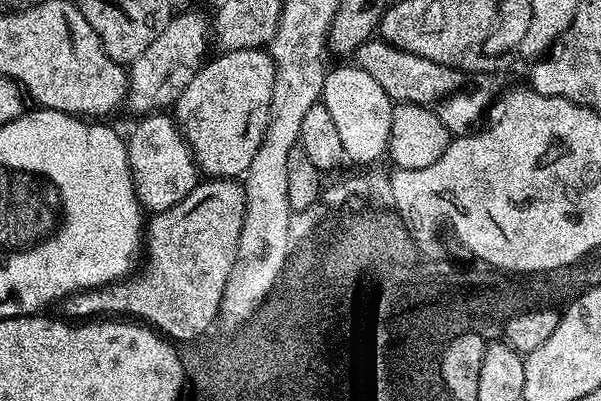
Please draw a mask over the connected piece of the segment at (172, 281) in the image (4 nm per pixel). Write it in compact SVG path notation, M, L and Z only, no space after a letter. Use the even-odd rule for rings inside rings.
M204 179L201 180L174 207L170 207L164 213L155 214L146 225L146 257L148 253L148 266L144 269L141 277L123 280L121 283L113 283L103 289L91 289L72 294L63 302L62 308L69 313L67 316L72 319L92 319L97 315L127 315L132 319L139 319L149 326L155 327L165 338L176 341L192 341L195 337L200 337L203 333L207 334L210 330L210 321L217 317L220 312L220 300L222 299L223 289L230 285L232 268L234 267L235 255L238 252L239 236L242 234L243 219L247 215L247 197L244 194L243 184L236 179Z

